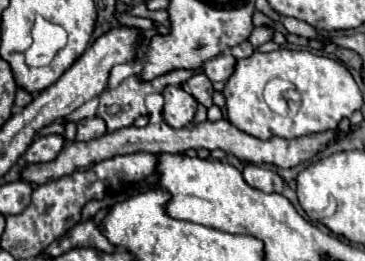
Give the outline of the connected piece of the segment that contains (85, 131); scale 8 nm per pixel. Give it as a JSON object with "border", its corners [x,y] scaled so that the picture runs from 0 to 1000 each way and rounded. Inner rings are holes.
{"border":[[[247,452],[247,460],[219,460],[214,467],[214,506],[208,536],[258,536],[290,513],[290,467],[279,452]]]}

